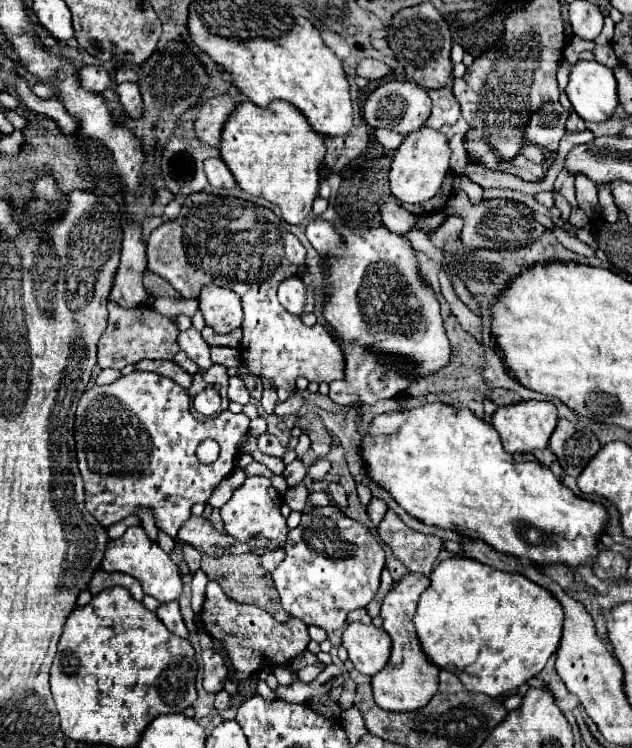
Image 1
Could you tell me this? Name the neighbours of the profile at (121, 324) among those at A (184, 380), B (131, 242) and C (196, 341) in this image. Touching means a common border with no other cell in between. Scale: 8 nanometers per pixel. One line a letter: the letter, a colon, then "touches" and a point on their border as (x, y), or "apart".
A: touches (154, 359)
B: touches (128, 306)
C: touches (177, 341)

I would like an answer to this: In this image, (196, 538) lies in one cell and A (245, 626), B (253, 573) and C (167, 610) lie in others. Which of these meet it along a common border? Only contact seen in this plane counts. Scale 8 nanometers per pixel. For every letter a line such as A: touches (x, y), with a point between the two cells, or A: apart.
A: apart
B: touches (219, 555)
C: apart

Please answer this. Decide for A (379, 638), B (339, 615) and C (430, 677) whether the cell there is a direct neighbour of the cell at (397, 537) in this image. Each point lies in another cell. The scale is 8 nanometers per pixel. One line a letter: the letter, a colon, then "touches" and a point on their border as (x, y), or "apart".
A: apart
B: touches (380, 541)
C: touches (418, 572)

